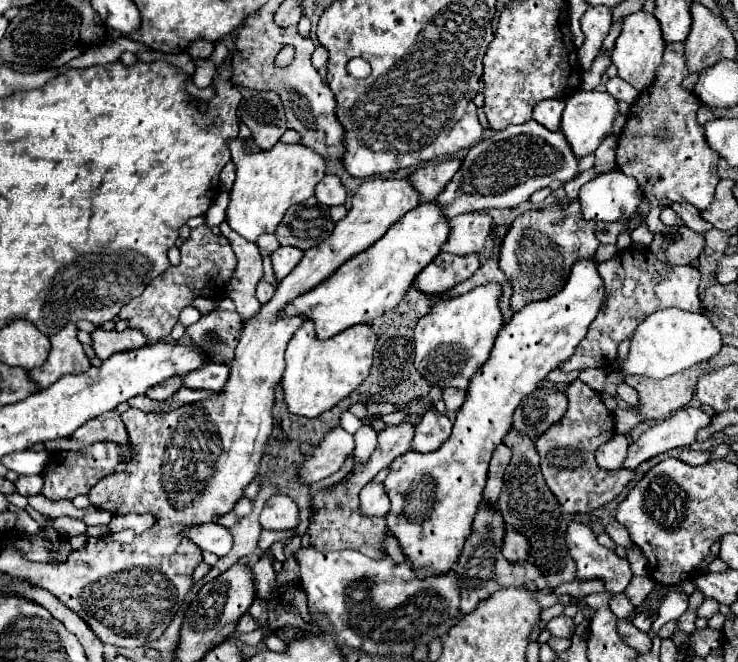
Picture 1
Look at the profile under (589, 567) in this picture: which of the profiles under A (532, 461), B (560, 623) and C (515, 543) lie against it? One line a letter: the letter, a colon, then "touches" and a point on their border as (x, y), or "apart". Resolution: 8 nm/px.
A: touches (568, 550)
B: apart
C: apart

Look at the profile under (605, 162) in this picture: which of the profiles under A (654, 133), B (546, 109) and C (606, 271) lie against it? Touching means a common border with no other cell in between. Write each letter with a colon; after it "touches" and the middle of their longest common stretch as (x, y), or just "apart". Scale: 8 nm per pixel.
A: touches (614, 153)
B: apart
C: apart

